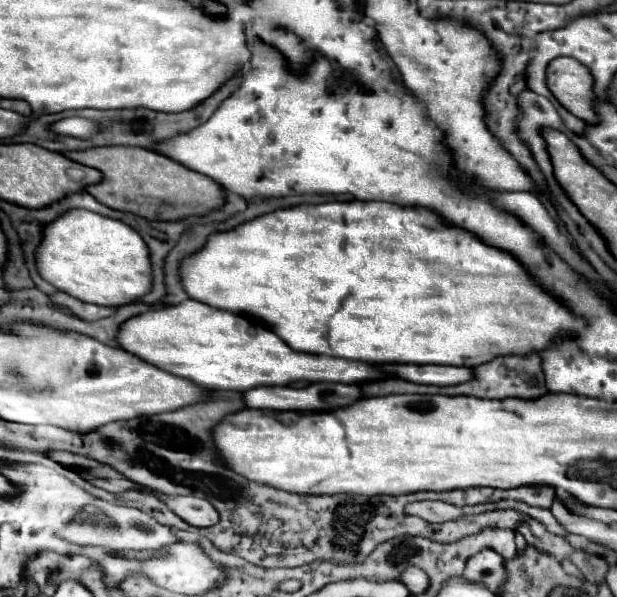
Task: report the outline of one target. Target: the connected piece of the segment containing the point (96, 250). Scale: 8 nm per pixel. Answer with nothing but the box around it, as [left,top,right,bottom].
[34,209,150,305]

